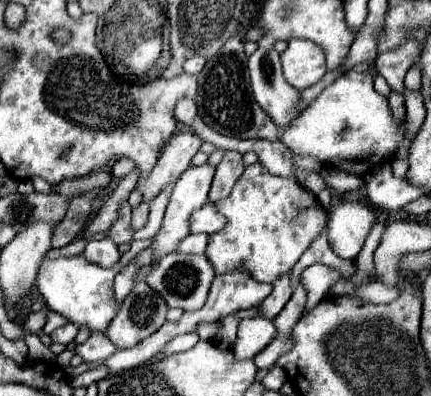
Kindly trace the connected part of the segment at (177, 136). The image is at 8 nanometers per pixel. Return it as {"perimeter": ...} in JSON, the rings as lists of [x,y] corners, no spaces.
{"perimeter":[[[191,131],[173,133],[169,143],[163,147],[161,157],[147,179],[139,179],[137,187],[143,191],[143,199],[149,201],[161,193],[165,185],[171,185],[179,179],[183,171],[189,169],[193,155],[201,147],[201,137]]]}

